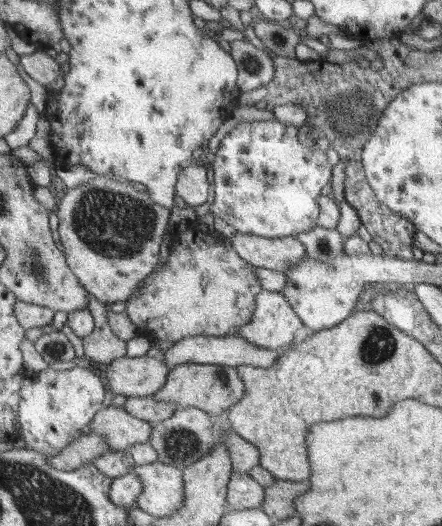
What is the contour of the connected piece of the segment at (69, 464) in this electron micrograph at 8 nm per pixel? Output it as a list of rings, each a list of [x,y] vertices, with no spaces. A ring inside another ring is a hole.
[[[86,432],[54,456],[45,456],[56,470],[74,471],[102,456],[111,446],[96,433]]]

